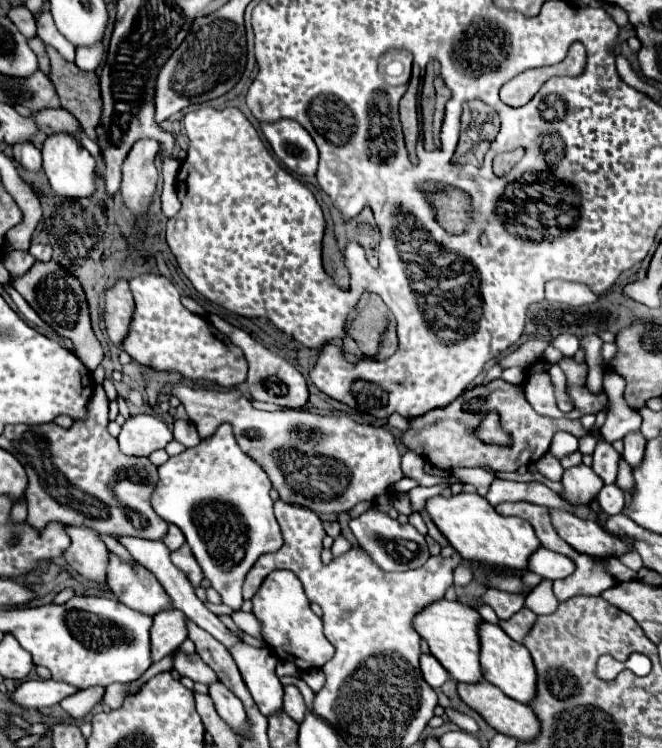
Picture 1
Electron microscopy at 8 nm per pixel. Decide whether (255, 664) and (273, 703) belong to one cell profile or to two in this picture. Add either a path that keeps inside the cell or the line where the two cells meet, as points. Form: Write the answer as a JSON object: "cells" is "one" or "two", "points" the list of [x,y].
{"cells":"one","points":[[272,688]]}

